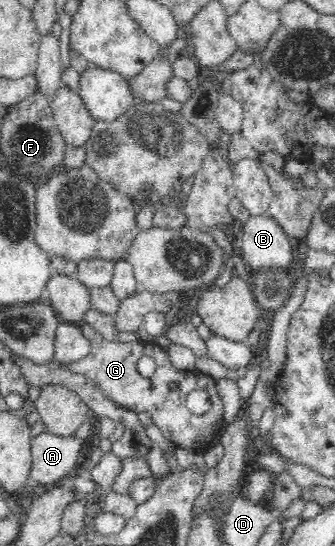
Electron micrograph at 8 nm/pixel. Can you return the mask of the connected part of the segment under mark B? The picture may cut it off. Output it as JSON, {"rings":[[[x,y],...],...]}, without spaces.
{"rings":[[[250,215],[243,224],[241,256],[250,270],[277,265],[292,269],[295,246],[273,215]]]}

